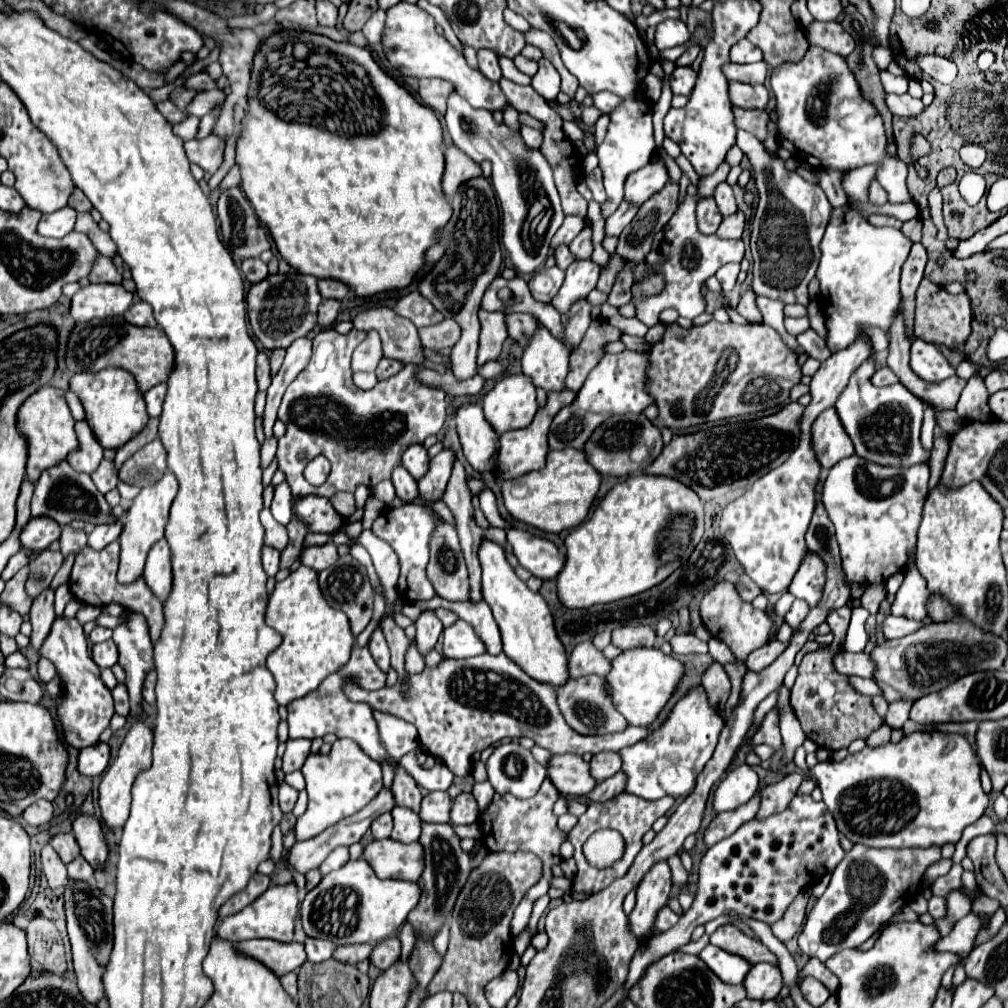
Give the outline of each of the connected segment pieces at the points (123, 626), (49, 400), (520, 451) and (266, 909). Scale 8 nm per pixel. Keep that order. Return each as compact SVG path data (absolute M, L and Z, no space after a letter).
M124 609L122 623L114 629L114 643L120 651L120 667L126 671L126 687L132 699L130 715L140 715L144 675L154 667L154 645L144 615Z
M52 385L40 387L32 393L18 409L18 431L24 435L28 443L28 459L26 459L26 475L36 483L40 471L54 467L60 459L66 459L70 451L78 447L78 439L74 435L74 417L64 399L64 391Z
M562 391L562 393L548 393L548 403L546 407L538 409L536 411L536 417L534 421L524 427L524 429L516 429L516 431L506 431L504 435L500 435L500 451L498 451L498 457L496 457L496 479L498 481L508 481L508 479L518 479L530 471L540 471L546 463L546 453L548 453L548 441L546 441L546 435L548 435L548 429L550 429L550 423L554 419L554 415L570 405L574 401L576 393L574 391Z
M286 883L286 885L270 885L268 891L264 891L256 901L252 901L248 907L238 911L236 915L230 915L228 919L222 921L218 935L232 939L232 941L242 941L242 939L254 939L254 937L264 937L264 939L276 939L276 941L292 941L294 939L294 923L296 923L296 913L298 913L298 887L296 883Z

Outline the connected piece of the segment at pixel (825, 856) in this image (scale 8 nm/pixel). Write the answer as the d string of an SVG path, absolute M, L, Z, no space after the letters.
M796 795L796 799L792 799L788 809L782 813L744 823L730 837L706 851L700 861L698 889L692 907L672 929L658 933L646 947L636 951L624 983L626 989L630 989L644 975L650 963L688 943L698 925L704 925L720 915L738 913L772 925L784 915L800 891L818 883L826 873L832 873L842 859L844 849L840 847L840 833L832 813L822 801L814 801L810 795Z

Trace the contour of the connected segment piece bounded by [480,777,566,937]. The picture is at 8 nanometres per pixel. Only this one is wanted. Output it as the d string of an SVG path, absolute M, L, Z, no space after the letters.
M546 777L536 797L522 801L522 799L516 799L514 795L498 795L496 793L492 803L488 805L488 809L480 815L480 827L482 827L482 837L484 837L482 841L488 843L488 851L530 851L544 859L544 879L540 883L536 883L536 887L532 887L532 891L528 895L524 895L524 899L520 901L520 905L514 911L512 937L516 937L528 925L532 903L550 889L552 867L560 865L560 845L566 841L566 833L558 829L558 825L556 825L558 817L552 813L552 807L556 803L558 795L560 795L558 789Z

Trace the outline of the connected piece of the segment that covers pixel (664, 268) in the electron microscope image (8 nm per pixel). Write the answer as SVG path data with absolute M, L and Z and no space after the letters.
M724 161L712 175L704 175L700 179L700 185L698 185L698 193L694 197L686 197L684 203L678 207L676 215L668 221L668 227L664 231L664 239L660 243L660 253L668 257L668 261L664 265L648 265L648 263L640 263L636 269L634 269L634 277L640 279L648 267L654 267L658 273L664 275L666 279L666 287L662 293L654 295L654 297L648 297L644 301L634 301L636 303L636 317L646 323L648 327L656 325L658 323L658 315L672 307L676 309L682 317L686 319L696 319L698 315L702 315L706 311L706 301L704 301L704 295L700 291L702 283L712 277L722 265L726 263L734 263L734 261L742 261L744 257L744 243L742 239L738 241L726 241L726 239L720 239L716 235L704 235L698 231L696 227L696 201L698 197L710 197L714 187L722 181L726 181L726 175L730 171L730 165Z

